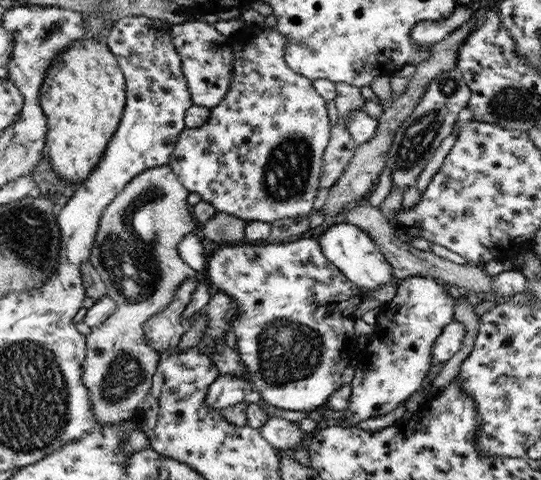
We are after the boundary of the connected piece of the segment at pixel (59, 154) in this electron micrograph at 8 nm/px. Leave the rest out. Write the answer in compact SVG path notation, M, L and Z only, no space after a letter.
M93 33L57 59L42 92L50 127L47 155L54 171L78 187L98 168L124 120L128 78L108 41L97 40Z

